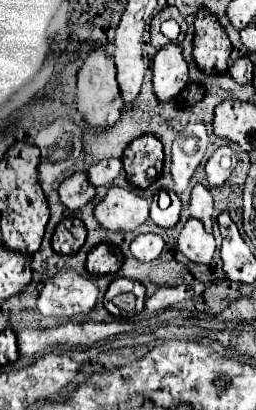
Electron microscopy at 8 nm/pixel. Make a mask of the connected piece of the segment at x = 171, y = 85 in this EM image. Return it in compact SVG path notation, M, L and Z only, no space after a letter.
M169 43L161 47L153 59L153 87L159 99L175 97L189 79L189 67L183 57L183 47Z

